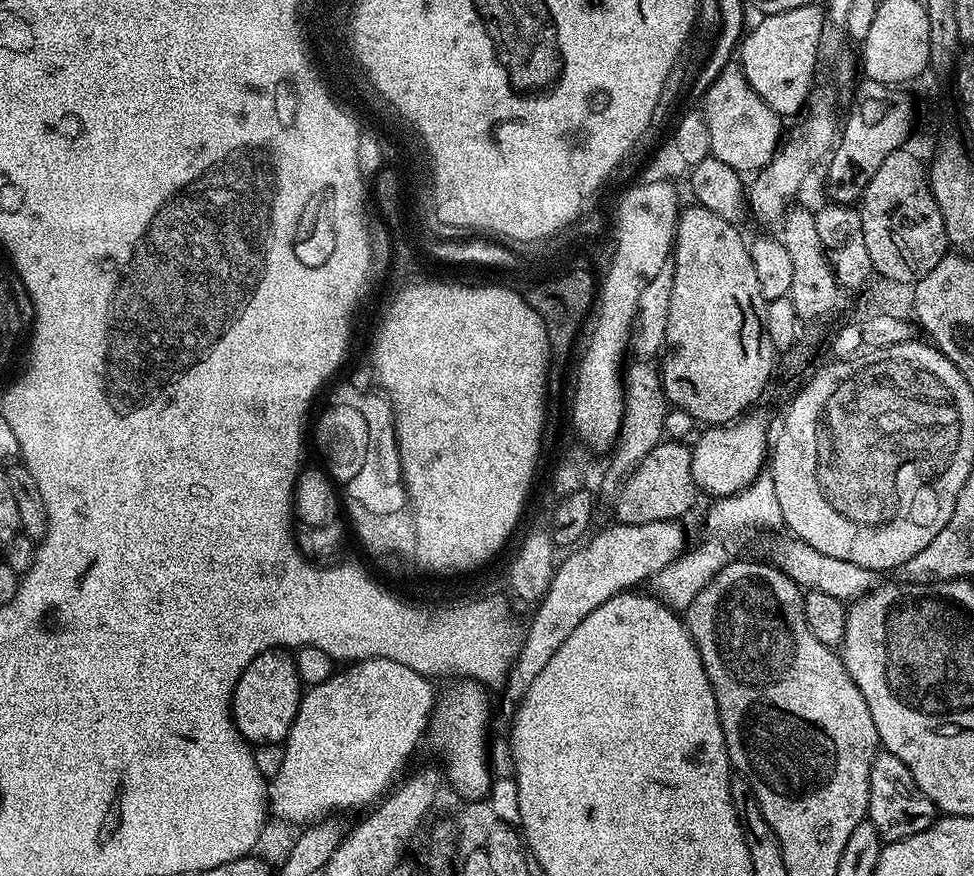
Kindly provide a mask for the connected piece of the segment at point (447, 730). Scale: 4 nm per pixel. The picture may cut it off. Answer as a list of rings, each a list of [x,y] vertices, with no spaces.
[[[475,679],[457,680],[457,684],[450,685],[441,696],[439,693],[426,736],[429,741],[432,739],[433,746],[440,751],[447,783],[448,780],[452,783],[461,801],[483,801],[489,795],[494,781],[494,773],[488,769],[488,752],[484,749],[484,743],[488,740],[489,693]]]

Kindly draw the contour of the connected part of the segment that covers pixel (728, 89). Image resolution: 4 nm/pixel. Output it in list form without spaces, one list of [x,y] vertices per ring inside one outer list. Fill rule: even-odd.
[[[730,62],[721,70],[702,104],[706,126],[710,126],[710,154],[718,162],[726,162],[726,166],[741,174],[755,174],[772,161],[782,143],[782,117],[752,89],[739,63]]]

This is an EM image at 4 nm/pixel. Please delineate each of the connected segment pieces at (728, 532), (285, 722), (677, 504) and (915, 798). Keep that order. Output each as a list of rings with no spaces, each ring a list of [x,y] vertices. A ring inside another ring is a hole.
[[[765,470],[750,486],[733,496],[722,496],[708,512],[704,520],[704,545],[701,548],[689,547],[670,566],[666,566],[654,578],[655,595],[677,613],[687,613],[688,607],[702,594],[709,580],[713,580],[726,565],[741,555],[740,547],[752,534],[763,528],[780,528],[784,523],[782,510],[778,506],[778,494],[774,494],[771,471]]]
[[[269,650],[258,654],[238,678],[232,695],[232,720],[236,729],[253,746],[259,744],[283,745],[290,726],[298,714],[302,695],[300,676],[296,673],[296,662],[284,650]]]
[[[661,442],[623,485],[620,505],[614,516],[617,524],[645,524],[663,520],[679,521],[696,504],[698,489],[692,473],[692,450],[684,442]],[[672,443],[672,444],[668,444]],[[625,487],[625,488],[624,488]]]
[[[881,750],[877,752],[870,766],[870,794],[866,819],[876,827],[881,841],[891,842],[910,838],[935,824],[938,809],[935,802],[922,794],[918,782],[914,782],[914,774],[906,770],[902,758],[894,758],[894,754]]]

